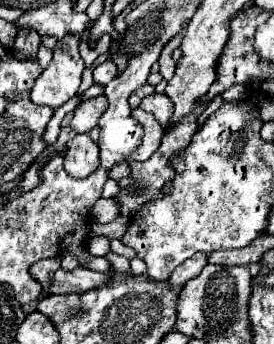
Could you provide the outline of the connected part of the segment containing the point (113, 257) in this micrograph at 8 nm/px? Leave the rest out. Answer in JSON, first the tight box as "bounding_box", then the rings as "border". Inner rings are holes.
{"bounding_box":[104,251,130,272],"border":[[[110,251],[104,256],[118,272],[126,272],[130,270],[129,260],[121,255],[117,255]]]}

